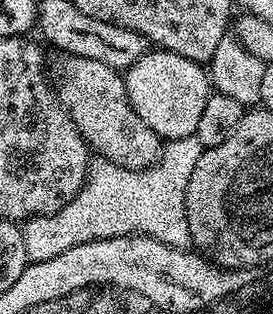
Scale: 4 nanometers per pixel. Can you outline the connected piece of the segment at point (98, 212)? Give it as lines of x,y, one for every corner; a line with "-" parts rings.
194,134
168,141
161,149
161,157
149,168
131,170
110,160
94,159
90,163
84,186
79,190
79,194
75,194
75,198
71,198
71,202
67,202
67,206
63,206
58,212
52,212
50,216
35,216
24,221
23,231
30,261
55,258
63,254
63,250
74,248
88,240
106,240
130,234
144,234
164,244
170,244
173,248
188,249
191,244
191,230
187,226
185,191
187,182
191,182
191,170
195,170
195,162
202,151
199,138

